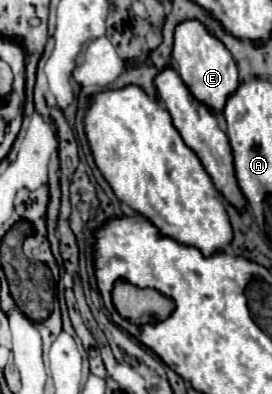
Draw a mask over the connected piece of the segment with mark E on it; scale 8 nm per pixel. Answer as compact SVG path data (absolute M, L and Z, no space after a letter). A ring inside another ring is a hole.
M183 21L175 29L173 61L179 77L189 87L191 95L215 115L223 113L223 101L227 101L227 97L231 97L231 93L235 93L235 89L239 87L237 65L225 45L211 37L199 21Z

